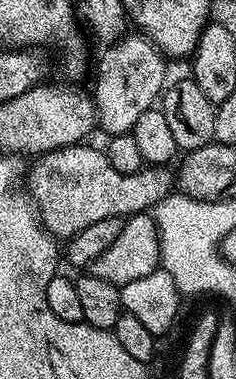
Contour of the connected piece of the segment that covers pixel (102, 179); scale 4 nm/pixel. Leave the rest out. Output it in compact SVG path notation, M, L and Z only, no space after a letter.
M89 143L68 145L55 151L47 151L36 158L33 166L27 169L27 192L33 198L37 213L45 230L54 239L74 237L83 227L91 227L91 223L99 223L99 219L120 217L128 219L135 213L144 213L162 204L174 192L175 173L165 165L143 167L131 175L123 175L123 171L115 171L100 149L92 149Z

